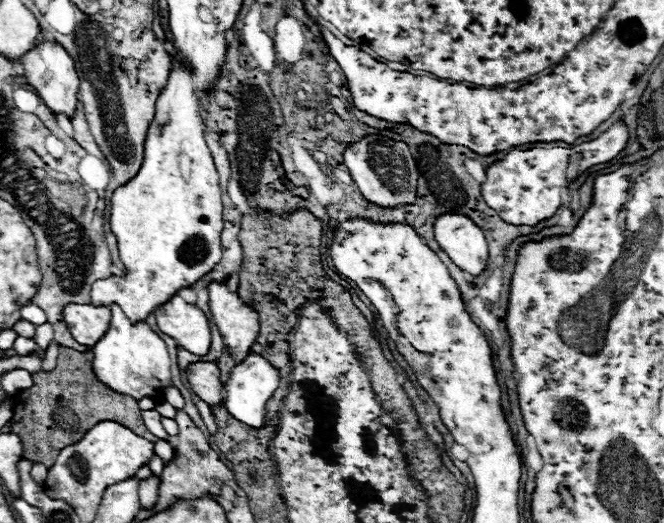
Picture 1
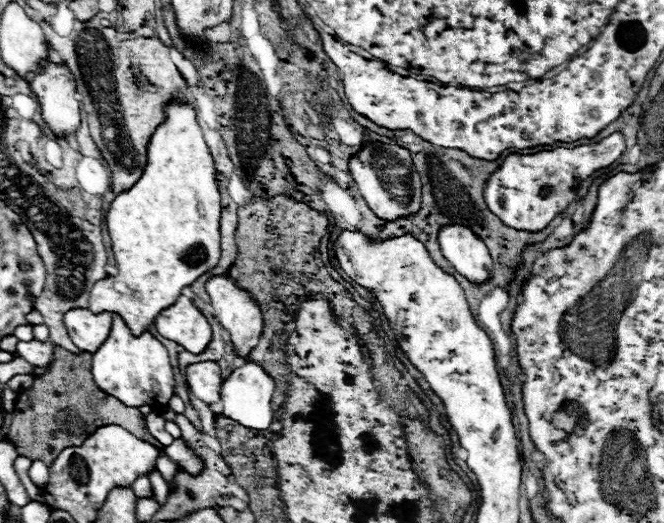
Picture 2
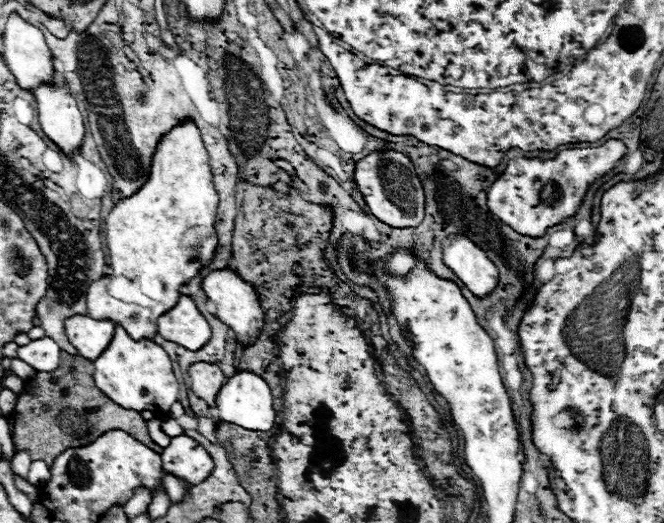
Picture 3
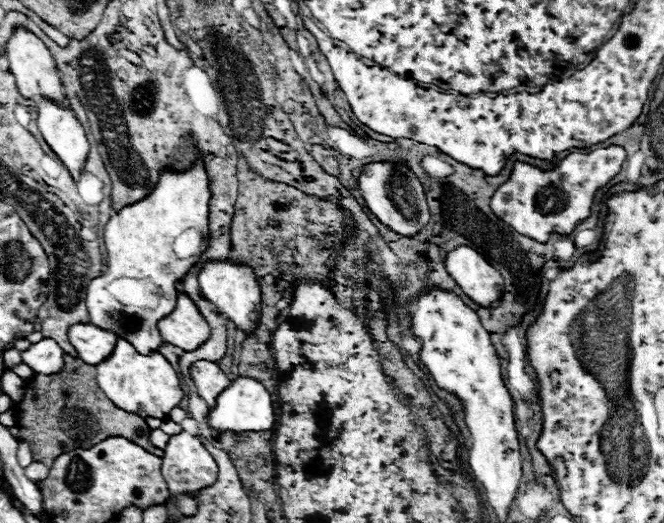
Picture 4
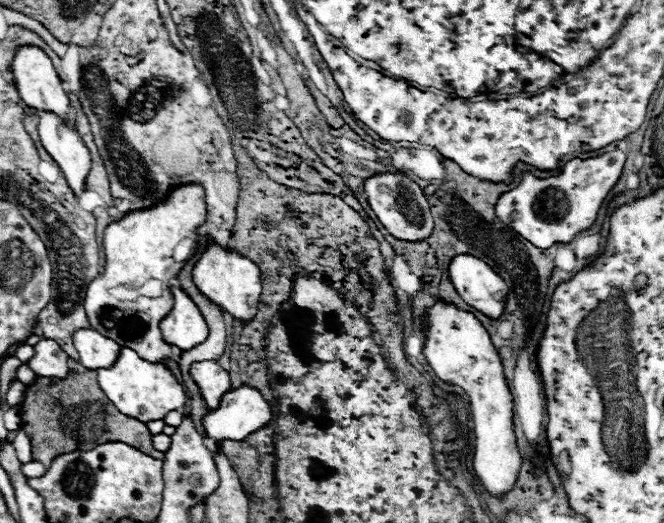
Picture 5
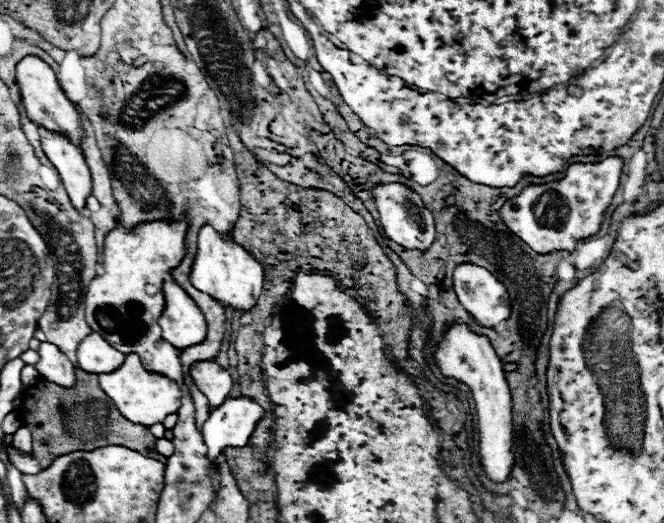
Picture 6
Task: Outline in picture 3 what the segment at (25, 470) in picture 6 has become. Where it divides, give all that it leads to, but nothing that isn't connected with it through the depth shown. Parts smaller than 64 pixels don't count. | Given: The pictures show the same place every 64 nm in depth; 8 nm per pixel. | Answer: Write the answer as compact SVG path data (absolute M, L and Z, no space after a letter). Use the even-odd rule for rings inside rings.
M42 460L32 462L32 466L30 466L30 470L28 470L28 480L30 480L32 484L40 486L40 484L44 484L48 478L50 478L50 468L48 468L48 464L44 464Z

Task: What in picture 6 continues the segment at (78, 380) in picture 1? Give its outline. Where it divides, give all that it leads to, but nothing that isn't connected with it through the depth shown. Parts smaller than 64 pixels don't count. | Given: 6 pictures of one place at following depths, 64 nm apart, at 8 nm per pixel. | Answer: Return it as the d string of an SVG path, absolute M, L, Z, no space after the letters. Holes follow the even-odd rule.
M76 368L76 386L70 390L58 388L46 380L38 380L36 384L28 386L22 396L20 412L26 416L32 430L32 456L40 462L42 470L46 470L58 456L74 450L94 450L112 444L126 446L162 464L166 462L166 456L156 452L156 438L150 434L150 430L140 424L130 424L130 420L126 420L112 400L102 392L98 376L82 372L80 368Z

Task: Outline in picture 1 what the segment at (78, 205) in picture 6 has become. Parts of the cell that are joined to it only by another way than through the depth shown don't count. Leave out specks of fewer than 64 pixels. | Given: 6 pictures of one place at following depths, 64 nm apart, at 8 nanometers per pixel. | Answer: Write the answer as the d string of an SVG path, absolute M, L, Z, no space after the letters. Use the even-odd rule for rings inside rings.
M42 40L42 44L36 50L28 52L24 56L22 66L24 66L24 76L26 76L28 84L38 92L38 96L44 100L48 110L52 114L64 114L72 120L76 114L76 104L78 104L76 94L78 94L80 80L78 80L78 74L74 70L74 62L66 54L66 50L50 40Z

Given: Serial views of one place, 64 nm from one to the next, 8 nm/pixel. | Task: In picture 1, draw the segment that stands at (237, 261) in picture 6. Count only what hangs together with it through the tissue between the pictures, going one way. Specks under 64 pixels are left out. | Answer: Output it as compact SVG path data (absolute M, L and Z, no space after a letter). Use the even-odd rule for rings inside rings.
M210 282L208 294L212 322L224 334L230 356L242 362L260 332L260 316L254 308L244 304L238 292L230 292L226 282Z

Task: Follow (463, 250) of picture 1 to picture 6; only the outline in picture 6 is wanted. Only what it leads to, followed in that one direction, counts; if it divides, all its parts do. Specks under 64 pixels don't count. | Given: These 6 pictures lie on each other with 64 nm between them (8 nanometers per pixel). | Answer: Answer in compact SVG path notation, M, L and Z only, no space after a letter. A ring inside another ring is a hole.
M460 264L454 270L454 292L466 312L484 328L496 328L510 318L506 286L486 272L486 268Z

